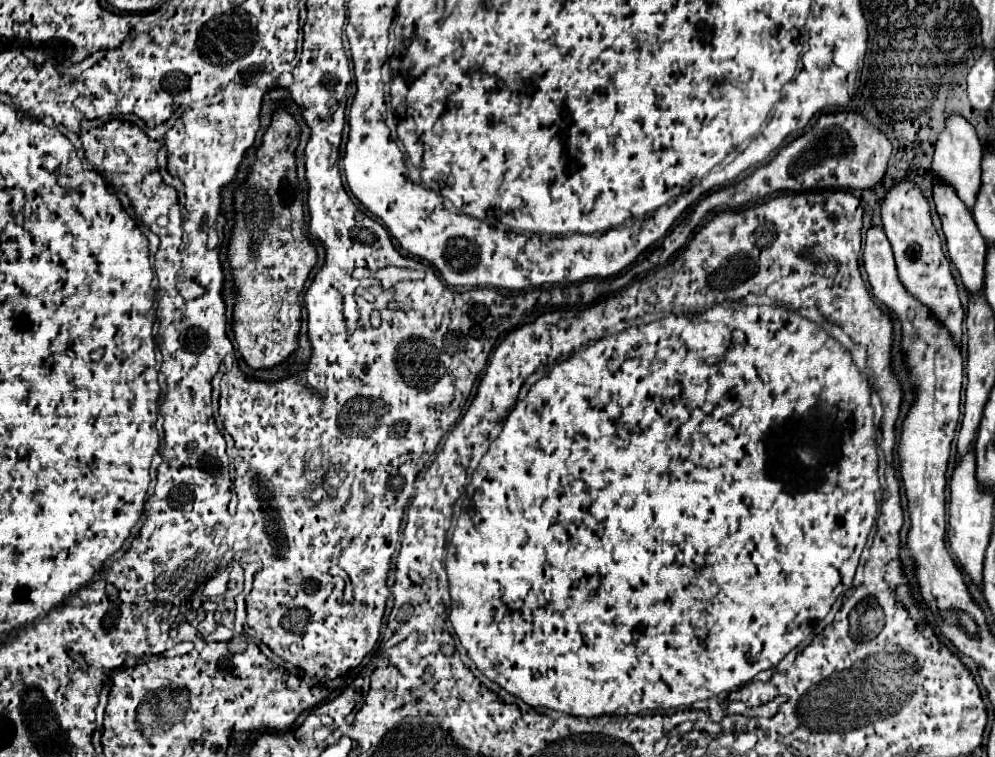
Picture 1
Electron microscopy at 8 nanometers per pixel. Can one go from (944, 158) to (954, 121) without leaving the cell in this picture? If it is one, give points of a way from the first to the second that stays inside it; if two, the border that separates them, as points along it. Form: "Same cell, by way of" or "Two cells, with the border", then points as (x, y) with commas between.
Same cell, by way of (953, 145)

